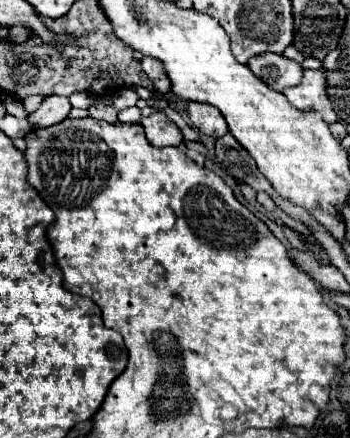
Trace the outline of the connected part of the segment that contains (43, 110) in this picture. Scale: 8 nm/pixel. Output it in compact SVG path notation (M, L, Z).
M49 95L43 99L41 107L29 117L29 123L31 127L49 127L49 125L61 123L67 117L69 109L71 109L69 97Z

